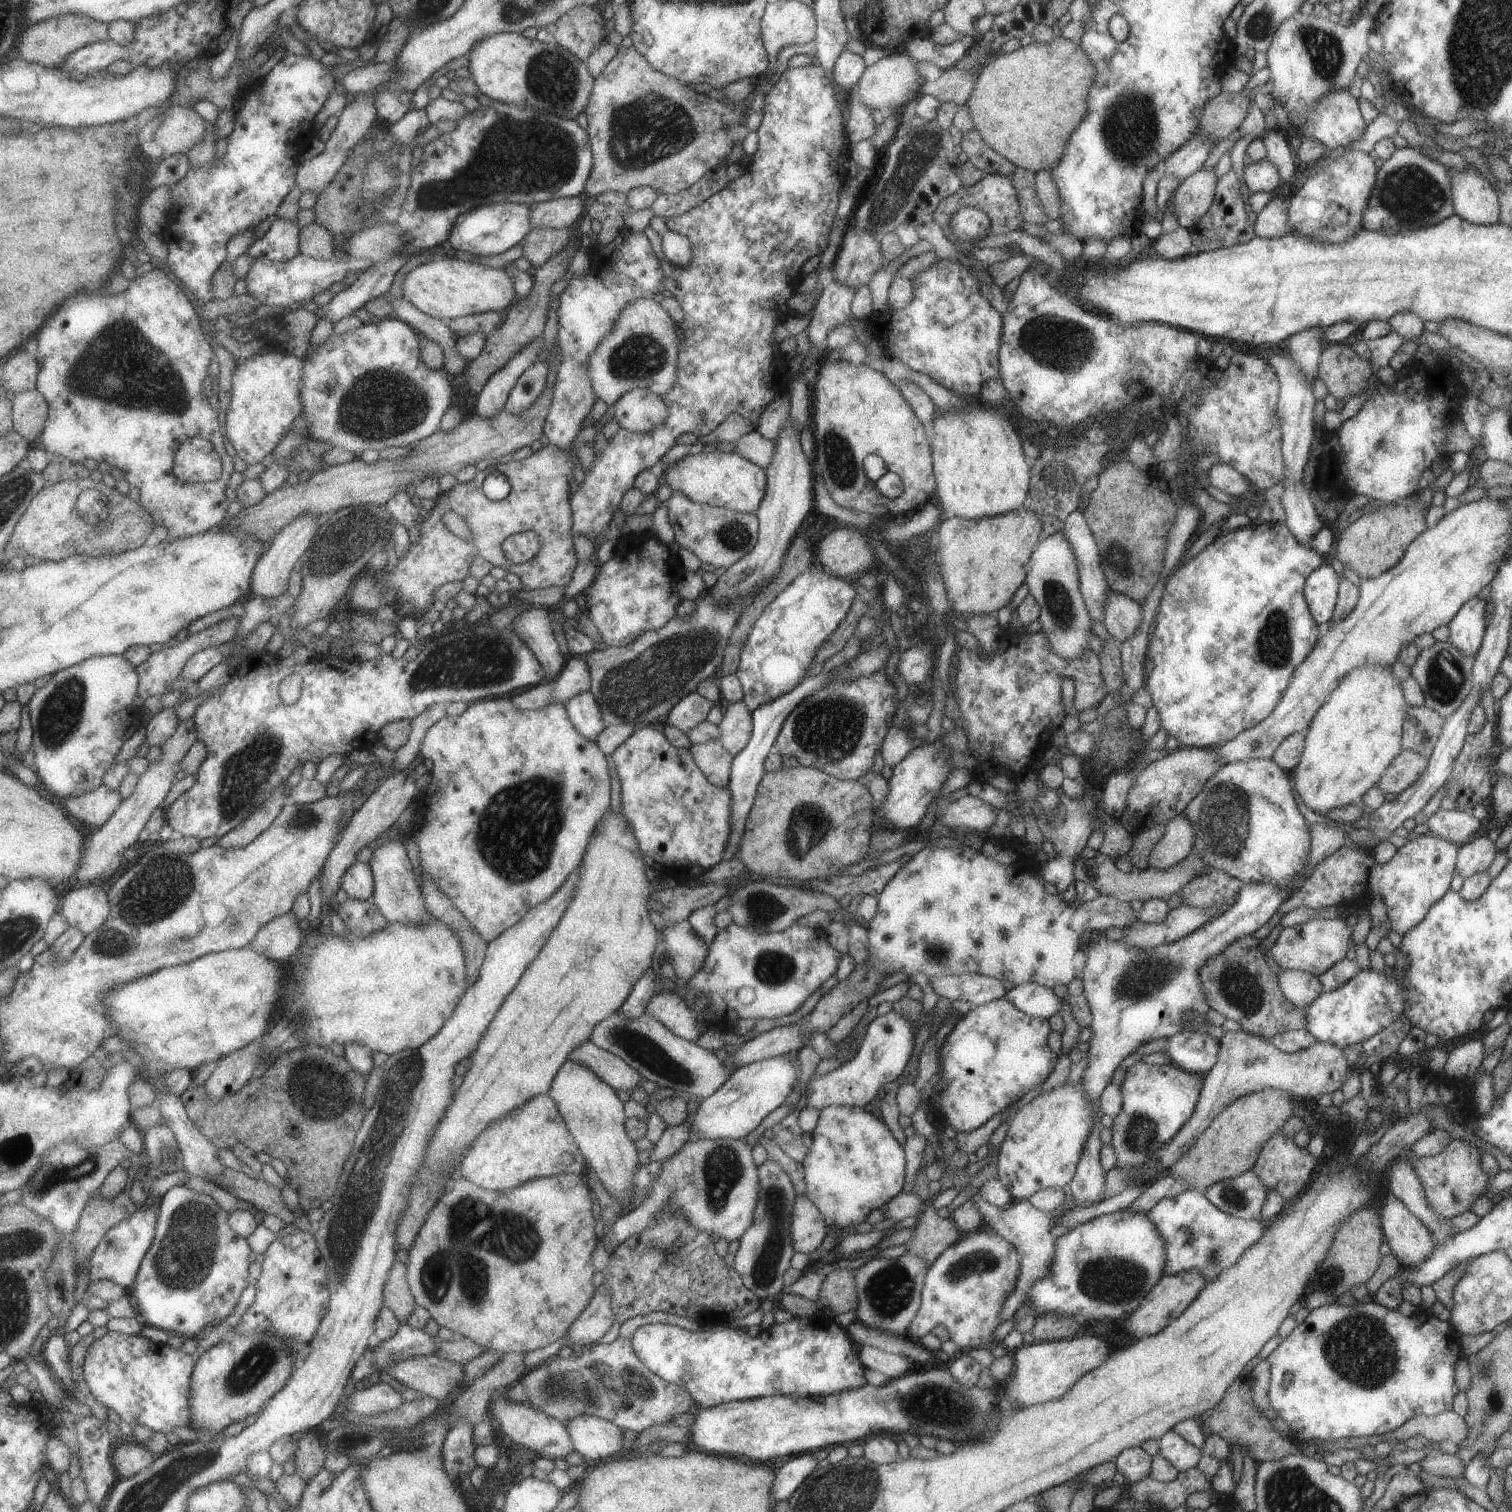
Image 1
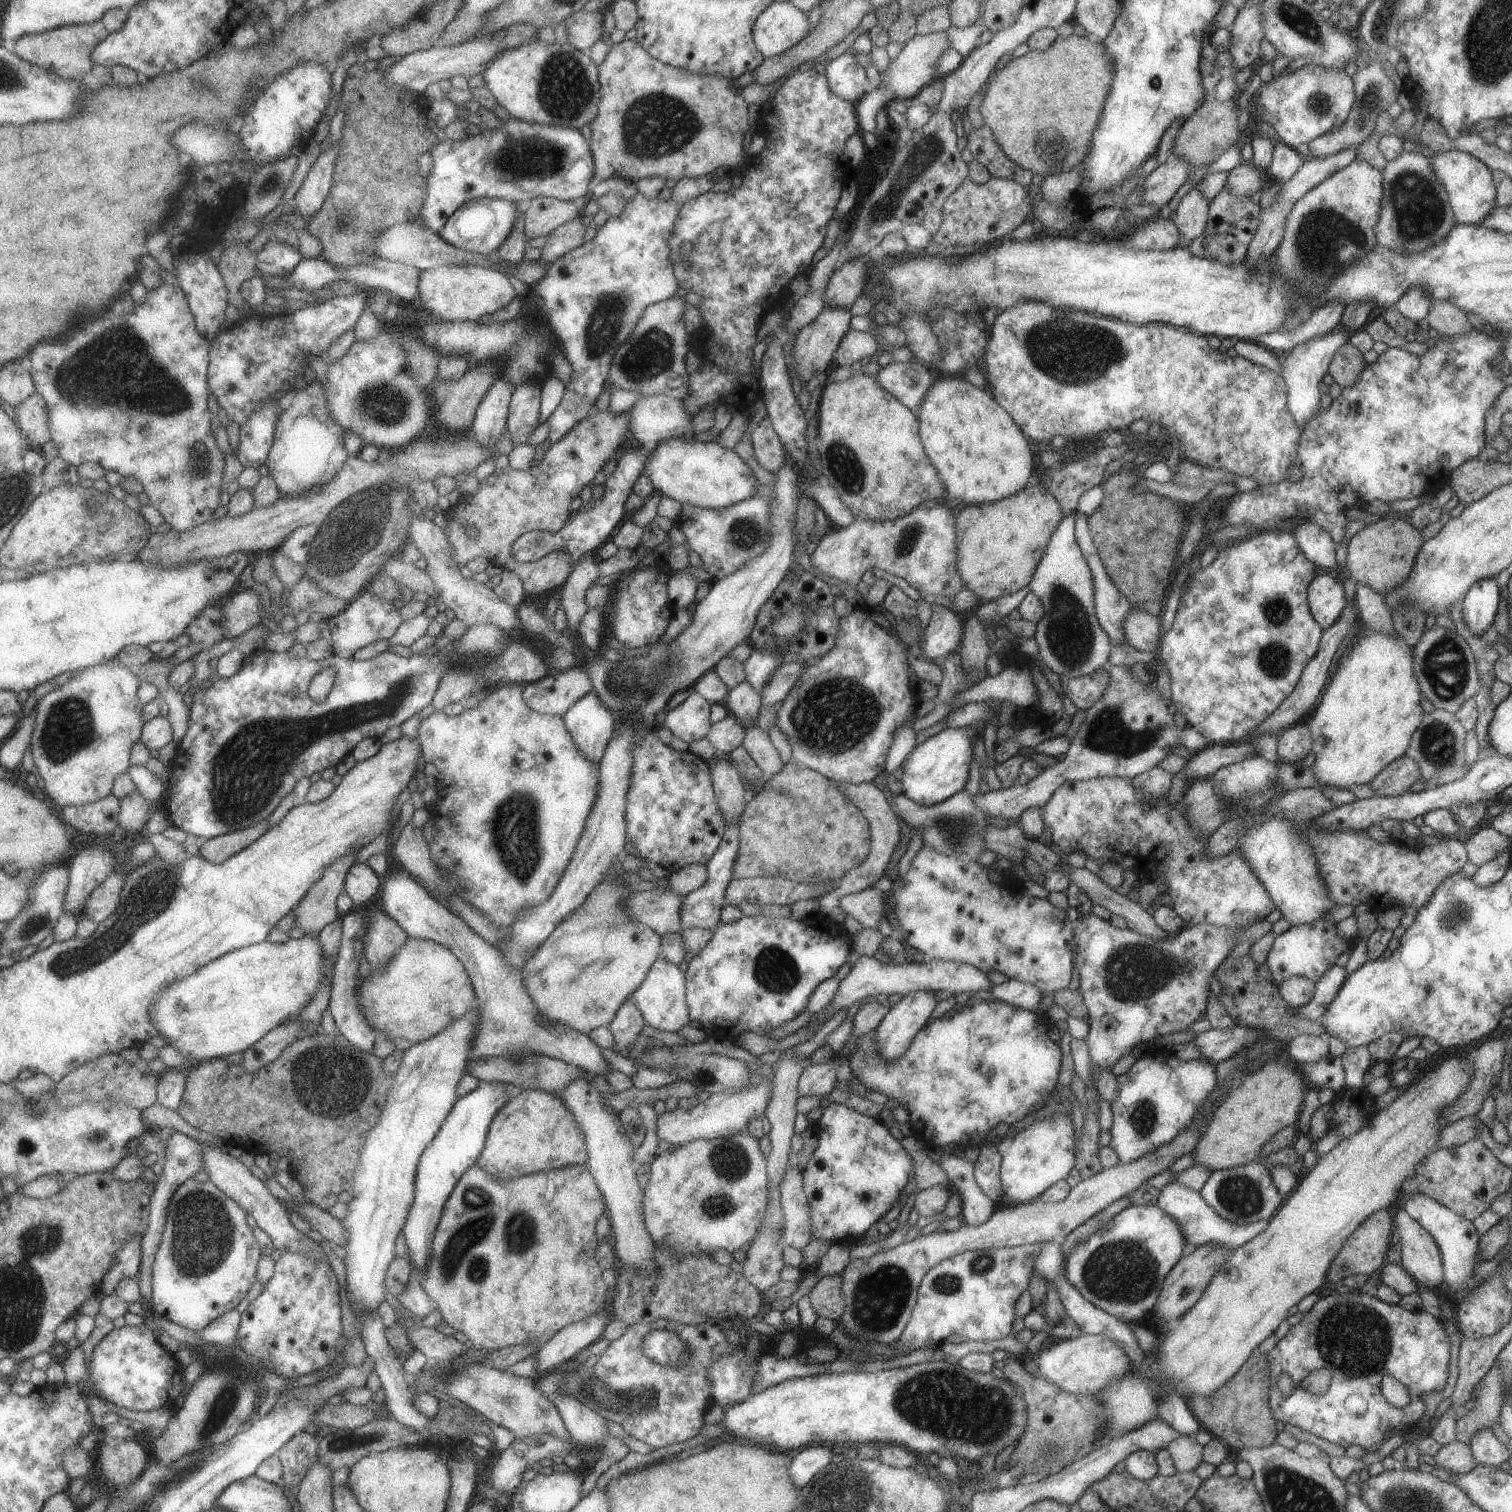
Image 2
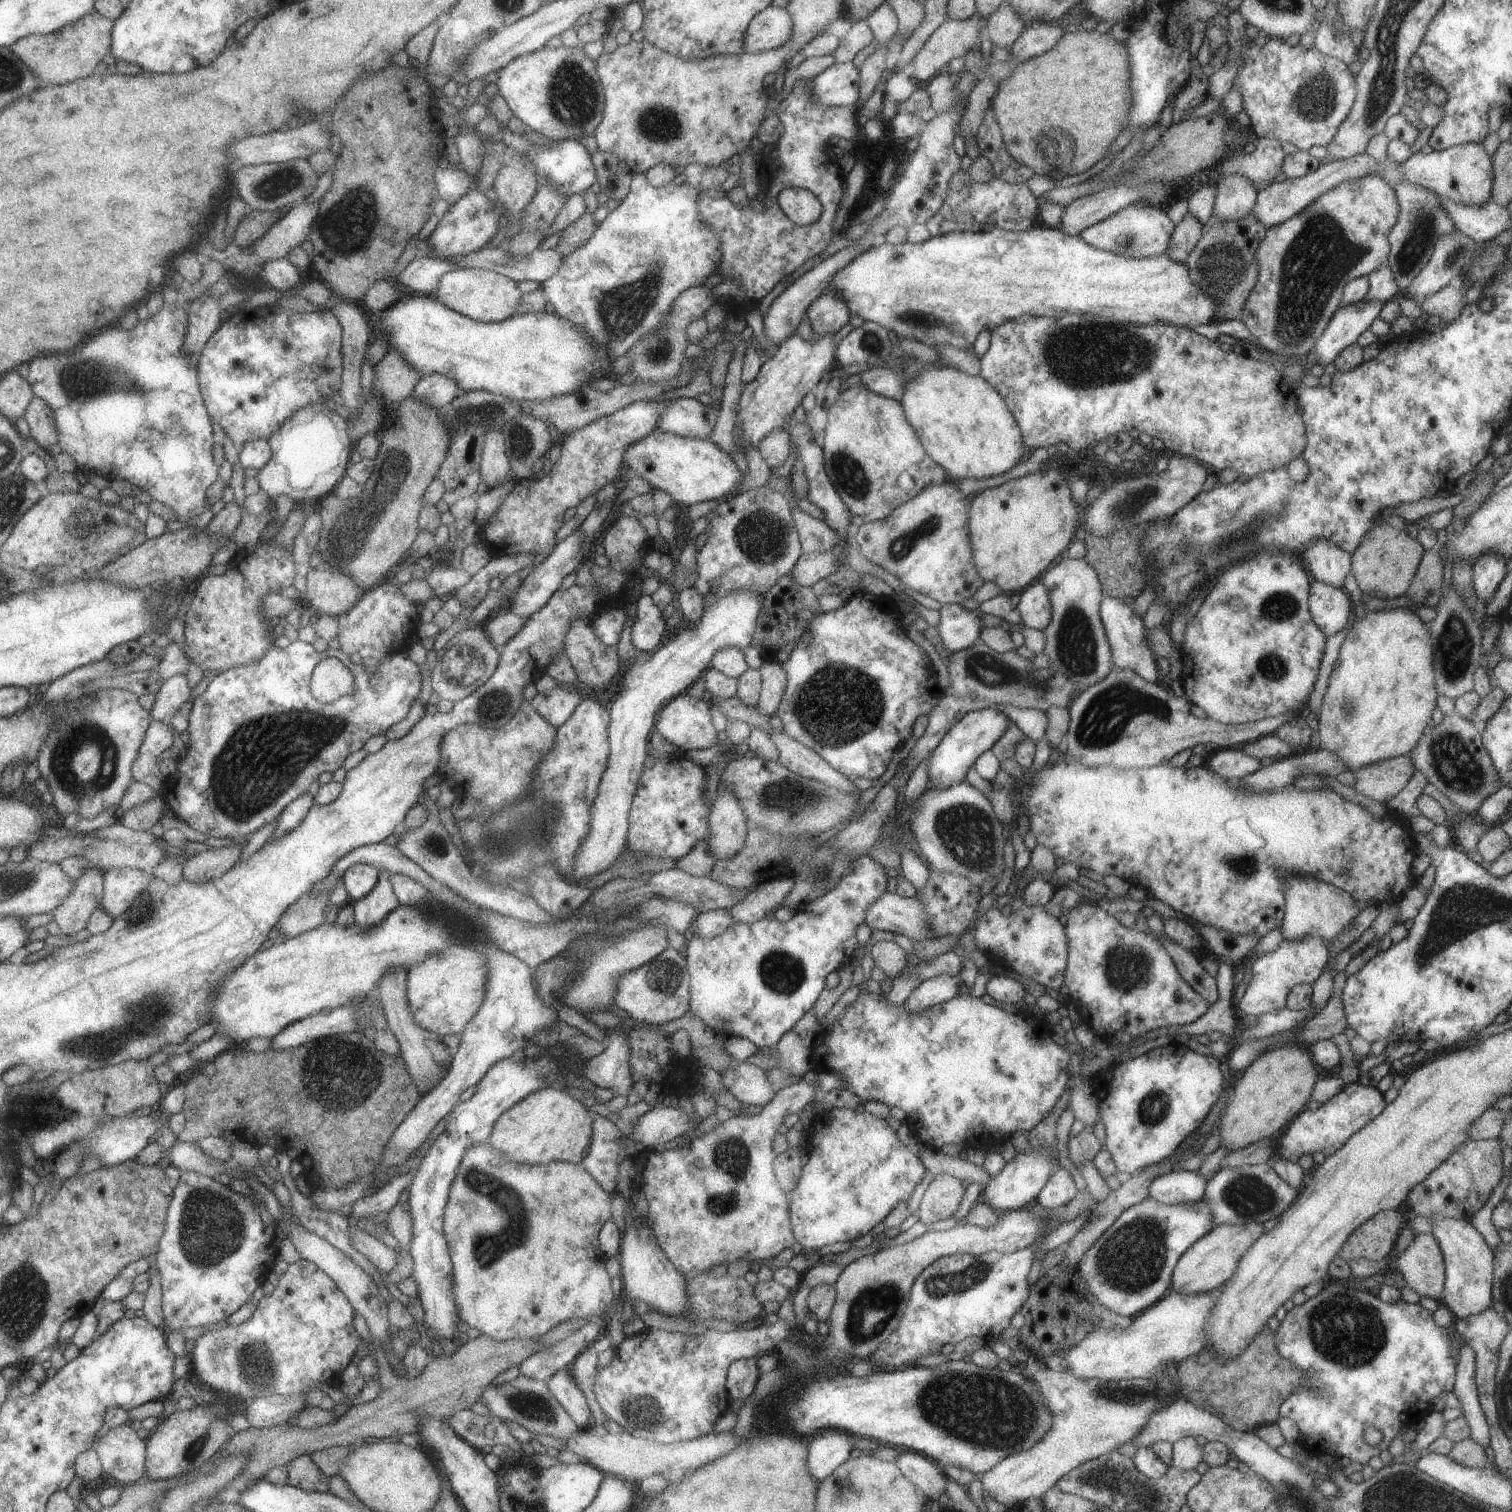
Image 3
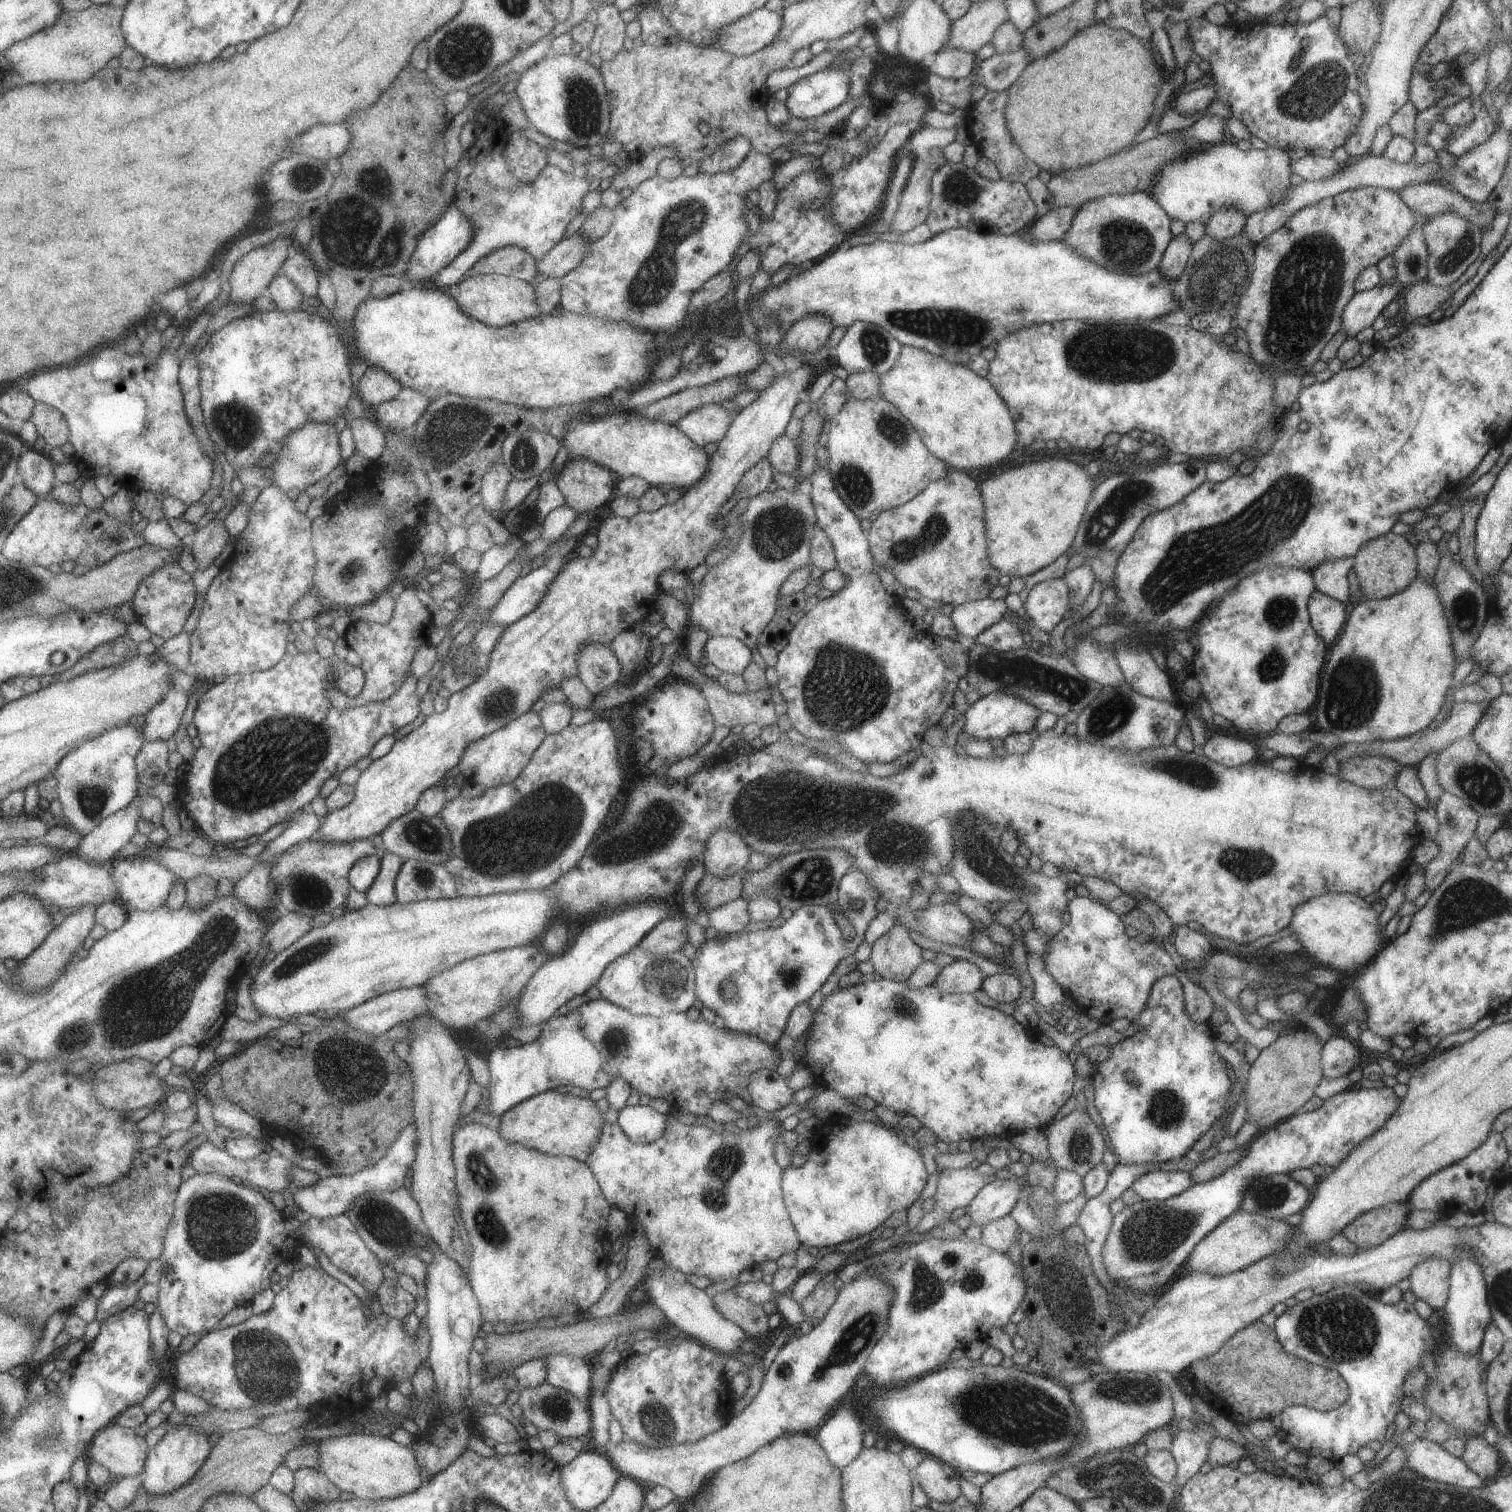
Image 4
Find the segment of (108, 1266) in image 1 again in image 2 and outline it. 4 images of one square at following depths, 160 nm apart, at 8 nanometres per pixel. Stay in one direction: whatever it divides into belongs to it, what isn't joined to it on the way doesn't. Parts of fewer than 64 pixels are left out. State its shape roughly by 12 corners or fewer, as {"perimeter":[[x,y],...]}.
{"perimeter":[[142,1238],[126,1243],[103,1283],[103,1298],[142,1270]]}

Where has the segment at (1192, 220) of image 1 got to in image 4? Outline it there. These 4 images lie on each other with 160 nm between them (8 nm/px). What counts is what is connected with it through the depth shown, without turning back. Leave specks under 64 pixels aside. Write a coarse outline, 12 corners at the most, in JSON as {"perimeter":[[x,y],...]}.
{"perimeter":[[1184,232],[1173,236],[1156,268],[1166,281],[1183,272],[1191,247]]}

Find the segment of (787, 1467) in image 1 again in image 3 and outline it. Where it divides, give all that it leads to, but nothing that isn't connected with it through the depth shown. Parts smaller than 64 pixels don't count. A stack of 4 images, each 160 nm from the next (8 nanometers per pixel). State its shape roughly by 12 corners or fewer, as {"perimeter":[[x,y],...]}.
{"perimeter":[[823,1429],[807,1440],[810,1475],[822,1481],[851,1458],[855,1439]]}

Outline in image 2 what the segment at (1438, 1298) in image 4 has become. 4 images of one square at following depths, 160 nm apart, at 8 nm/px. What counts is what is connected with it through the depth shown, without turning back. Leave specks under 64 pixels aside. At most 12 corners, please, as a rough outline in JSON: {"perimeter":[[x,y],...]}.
{"perimeter":[[1391,1210],[1400,1268],[1418,1287],[1443,1280],[1439,1248],[1407,1212]]}

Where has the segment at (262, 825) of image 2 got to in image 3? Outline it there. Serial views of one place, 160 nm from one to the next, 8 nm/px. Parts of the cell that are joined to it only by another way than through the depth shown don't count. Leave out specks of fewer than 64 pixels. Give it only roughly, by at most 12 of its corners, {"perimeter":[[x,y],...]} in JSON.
{"perimeter":[[245,844],[199,852],[184,865],[184,876],[203,883],[238,864]]}

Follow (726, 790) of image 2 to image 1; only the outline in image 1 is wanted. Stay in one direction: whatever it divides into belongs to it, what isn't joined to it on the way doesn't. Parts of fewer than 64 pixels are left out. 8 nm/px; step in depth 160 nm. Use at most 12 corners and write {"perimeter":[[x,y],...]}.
{"perimeter":[[718,740],[689,754],[710,784],[727,786],[732,757]]}

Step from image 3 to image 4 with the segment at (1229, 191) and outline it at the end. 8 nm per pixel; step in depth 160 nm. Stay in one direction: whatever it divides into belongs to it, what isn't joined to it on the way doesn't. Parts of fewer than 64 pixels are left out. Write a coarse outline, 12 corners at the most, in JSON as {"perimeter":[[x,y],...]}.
{"perimeter":[[1232,207],[1215,211],[1207,236],[1224,241],[1241,232],[1245,217]]}

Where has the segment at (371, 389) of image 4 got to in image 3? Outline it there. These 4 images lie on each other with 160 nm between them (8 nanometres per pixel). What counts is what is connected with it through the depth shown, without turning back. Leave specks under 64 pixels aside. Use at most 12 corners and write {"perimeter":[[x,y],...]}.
{"perimeter":[[400,352],[375,366],[374,387],[390,402],[412,396],[422,374]]}

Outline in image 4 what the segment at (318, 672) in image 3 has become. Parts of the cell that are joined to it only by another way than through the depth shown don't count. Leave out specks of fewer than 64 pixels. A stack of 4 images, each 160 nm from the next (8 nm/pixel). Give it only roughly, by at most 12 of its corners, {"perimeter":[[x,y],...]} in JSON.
{"perimeter":[[406,583],[386,623],[354,621],[344,638],[366,685],[340,706],[391,698],[431,645],[433,613]]}

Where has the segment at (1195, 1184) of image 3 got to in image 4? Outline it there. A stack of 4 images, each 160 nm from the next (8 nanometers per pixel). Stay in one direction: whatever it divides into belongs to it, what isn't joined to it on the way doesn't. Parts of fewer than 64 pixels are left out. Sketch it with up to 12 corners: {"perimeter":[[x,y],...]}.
{"perimeter":[[1149,1171],[1131,1190],[1162,1201],[1192,1186],[1184,1171]]}

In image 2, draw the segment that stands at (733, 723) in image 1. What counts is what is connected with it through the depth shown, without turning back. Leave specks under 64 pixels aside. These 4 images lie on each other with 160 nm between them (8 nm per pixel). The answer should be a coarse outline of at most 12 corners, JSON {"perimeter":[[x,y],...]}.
{"perimeter":[[747,682],[737,684],[723,701],[743,726],[753,726],[760,694]]}

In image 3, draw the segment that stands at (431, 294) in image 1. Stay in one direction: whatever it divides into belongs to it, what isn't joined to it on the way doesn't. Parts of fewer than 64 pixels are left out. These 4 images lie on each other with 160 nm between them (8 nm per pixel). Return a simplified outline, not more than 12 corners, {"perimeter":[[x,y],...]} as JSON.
{"perimeter":[[457,268],[435,294],[482,323],[509,319],[521,291],[505,275]]}

